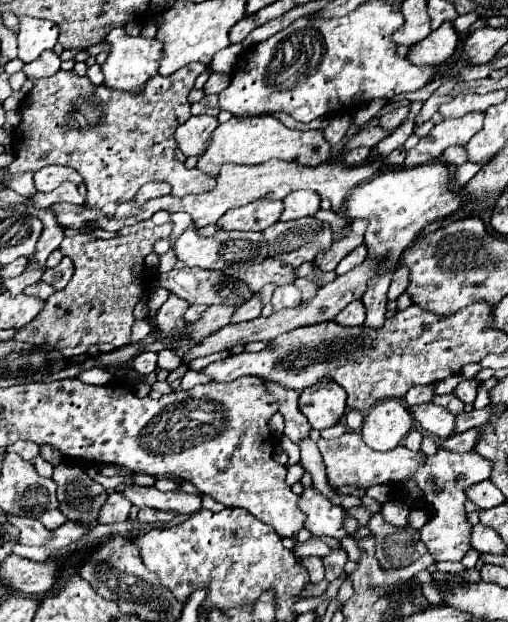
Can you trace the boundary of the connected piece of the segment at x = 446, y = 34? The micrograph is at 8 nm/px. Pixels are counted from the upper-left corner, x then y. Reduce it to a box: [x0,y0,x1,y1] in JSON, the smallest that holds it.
[408,23,460,65]

